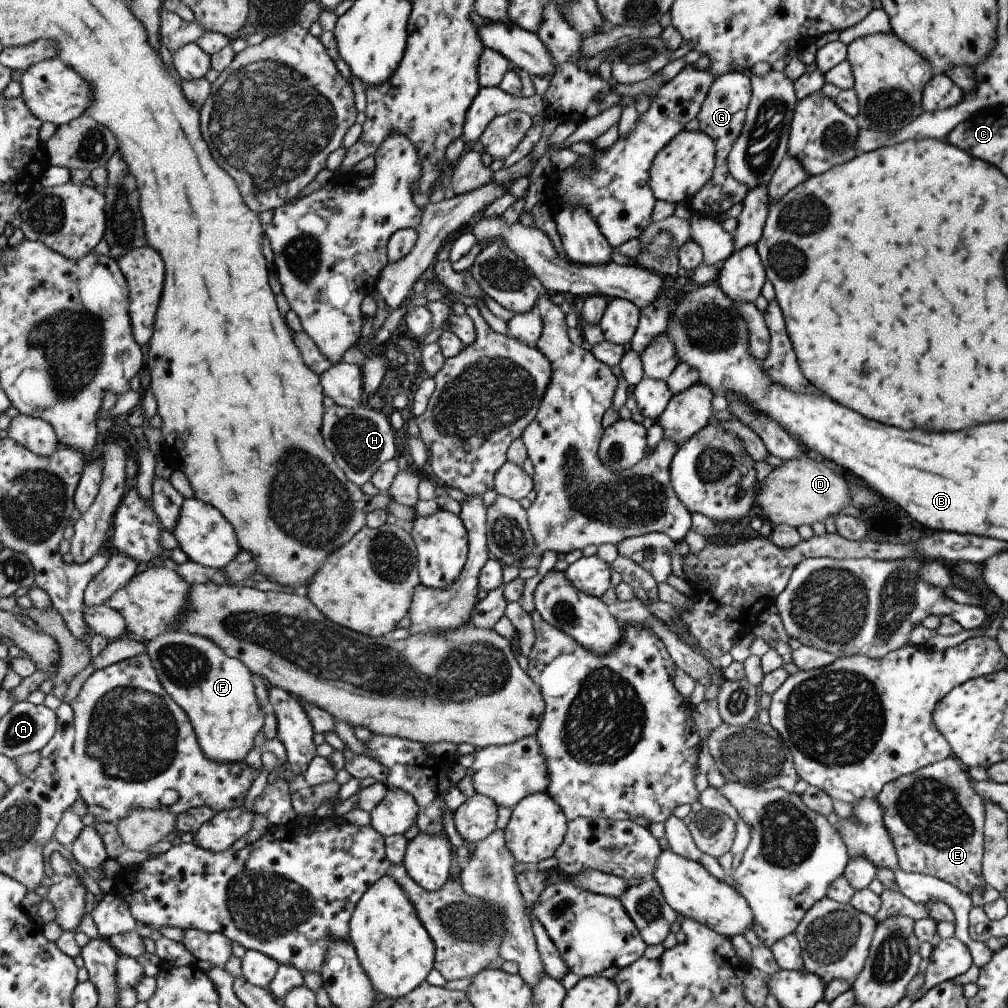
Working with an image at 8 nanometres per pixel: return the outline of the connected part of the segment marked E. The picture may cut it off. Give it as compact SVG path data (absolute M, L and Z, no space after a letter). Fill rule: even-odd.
M951 754L943 760L886 782L875 798L882 807L884 827L890 838L888 844L893 845L898 867L906 873L934 876L952 884L967 896L975 889L980 889L982 894L987 888L980 872L984 802L970 787L968 778L961 762Z

